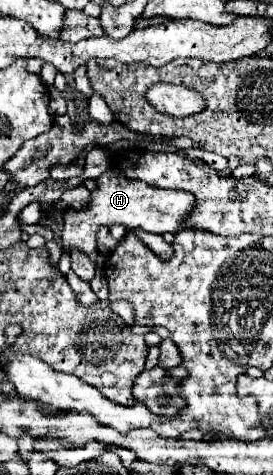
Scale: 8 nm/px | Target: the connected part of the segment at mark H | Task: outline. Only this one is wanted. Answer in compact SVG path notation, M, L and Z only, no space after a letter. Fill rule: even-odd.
M107 169L97 179L97 189L91 193L89 207L83 211L65 209L65 223L63 223L63 253L71 253L71 249L83 251L96 271L102 267L97 263L97 229L101 225L125 225L127 229L141 227L149 233L177 233L185 229L185 219L193 213L197 199L183 189L159 189L149 187L147 183L141 183L137 179L125 179L117 169Z

